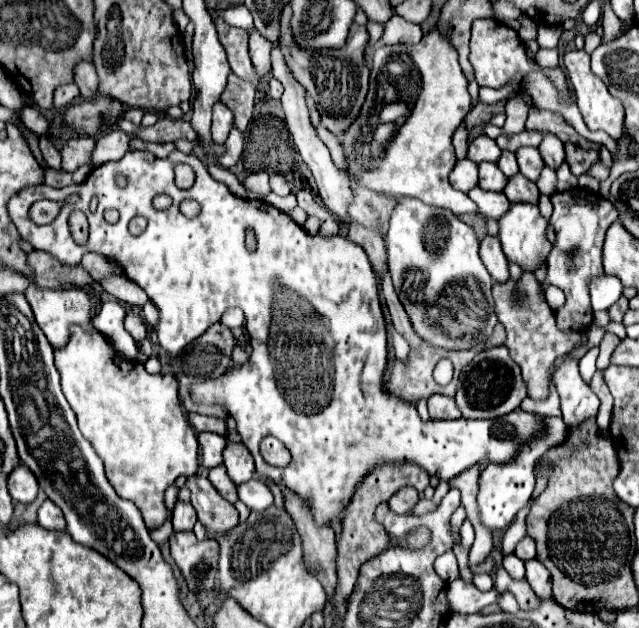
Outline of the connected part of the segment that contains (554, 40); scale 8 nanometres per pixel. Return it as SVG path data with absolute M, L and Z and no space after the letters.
M540 26L538 28L538 44L544 48L556 48L560 38L560 26Z

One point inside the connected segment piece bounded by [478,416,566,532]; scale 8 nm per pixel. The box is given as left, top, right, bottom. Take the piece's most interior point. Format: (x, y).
(505, 489)

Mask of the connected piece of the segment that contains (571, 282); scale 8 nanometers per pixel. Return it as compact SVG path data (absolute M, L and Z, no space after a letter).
M556 192L550 196L554 212L550 224L556 232L556 246L548 256L546 282L558 286L566 294L564 306L554 310L556 322L562 332L584 332L592 324L592 306L588 294L588 280L602 274L602 244L604 234L612 222L618 220L614 204L596 192Z

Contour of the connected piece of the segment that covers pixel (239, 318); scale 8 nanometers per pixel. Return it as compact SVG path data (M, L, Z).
M230 308L224 312L220 322L226 324L228 328L240 328L244 324L244 312L240 308Z

